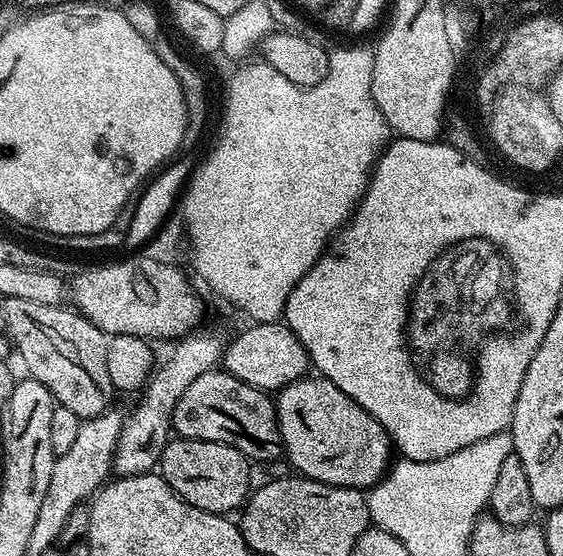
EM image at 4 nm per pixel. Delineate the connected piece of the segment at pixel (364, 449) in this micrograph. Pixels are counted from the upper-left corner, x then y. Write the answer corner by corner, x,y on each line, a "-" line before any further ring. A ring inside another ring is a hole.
303,376
292,384
277,391
274,407
278,417
278,427
282,437
282,448
285,461
290,461
291,471
297,472
303,478
311,478
324,484
356,488
363,492
378,485
386,476
386,471
392,465
392,443
384,428
370,415
356,404
336,384
321,376

